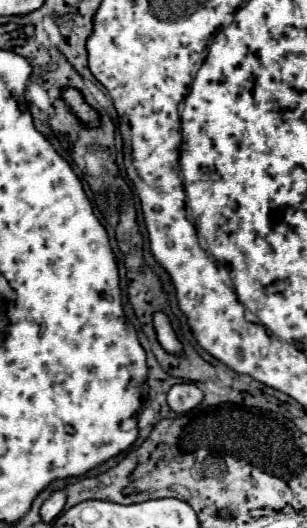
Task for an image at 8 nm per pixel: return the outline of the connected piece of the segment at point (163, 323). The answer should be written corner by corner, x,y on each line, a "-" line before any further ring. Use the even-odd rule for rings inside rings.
156,311
156,313
154,313
154,329
156,329
156,335
158,335
160,345
162,345
170,355
184,355
182,343
180,343
180,339
176,337
176,333
174,333
174,329
172,329
172,323
170,323
170,319
168,319
166,313
162,313
162,311

